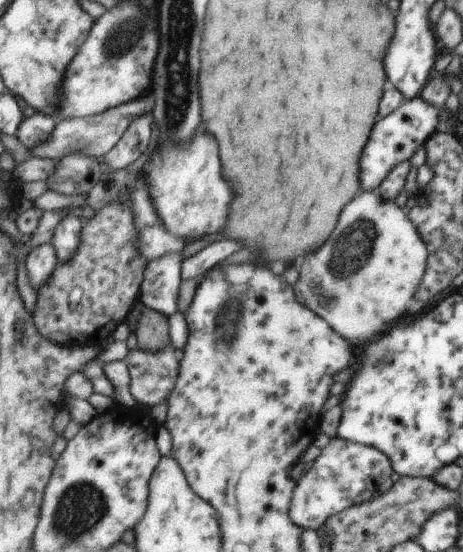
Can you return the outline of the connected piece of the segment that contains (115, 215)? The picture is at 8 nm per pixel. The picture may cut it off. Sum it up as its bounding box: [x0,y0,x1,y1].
[34,198,149,347]

